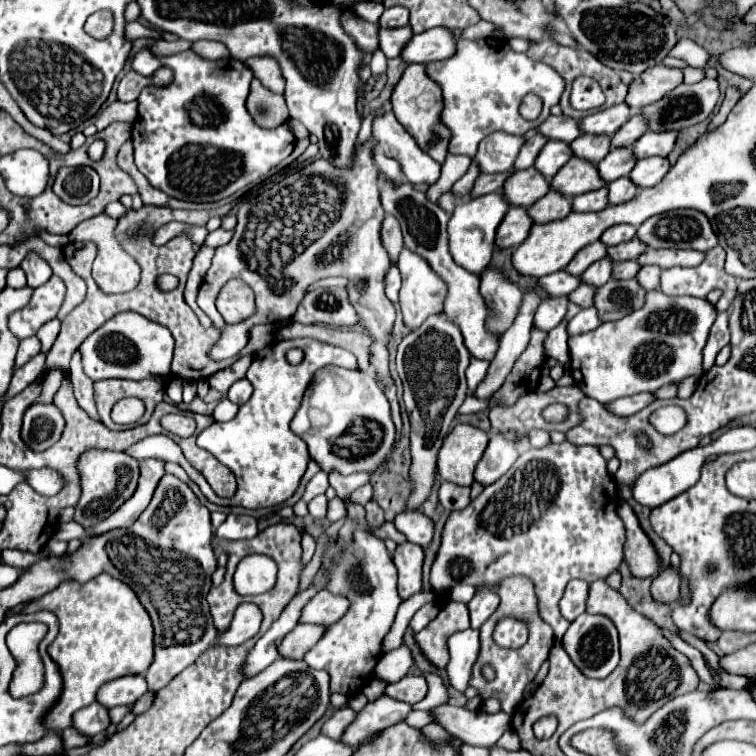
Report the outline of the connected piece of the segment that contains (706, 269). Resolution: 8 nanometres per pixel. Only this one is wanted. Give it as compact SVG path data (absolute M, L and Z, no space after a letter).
M716 246L706 252L706 260L694 268L668 268L660 274L660 290L668 296L706 298L714 288L734 290L736 278L724 272L724 248Z

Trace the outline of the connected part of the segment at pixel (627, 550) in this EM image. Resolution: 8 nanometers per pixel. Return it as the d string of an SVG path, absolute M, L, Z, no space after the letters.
M628 502L618 504L620 518L626 524L626 546L624 546L624 560L628 562L634 576L646 578L662 570L662 562L658 550L654 548L648 534L642 530L640 520L636 518L632 506Z

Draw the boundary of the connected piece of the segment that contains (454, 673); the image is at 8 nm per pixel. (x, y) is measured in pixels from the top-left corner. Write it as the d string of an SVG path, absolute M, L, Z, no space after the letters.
M468 628L464 632L452 634L448 638L450 648L450 662L446 666L448 684L460 692L470 686L472 666L480 654L480 630Z

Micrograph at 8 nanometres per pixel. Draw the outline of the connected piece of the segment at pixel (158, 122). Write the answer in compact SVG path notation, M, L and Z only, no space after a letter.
M148 48L132 58L132 66L138 66L142 76L152 76L160 66L168 66L174 78L168 86L146 86L138 96L138 118L134 122L134 162L138 170L150 180L150 184L172 198L192 202L216 202L232 196L246 184L264 176L270 168L280 164L294 150L294 134L288 122L274 130L260 130L246 112L246 96L252 80L252 72L238 60L204 60L192 50L174 56L154 56Z

